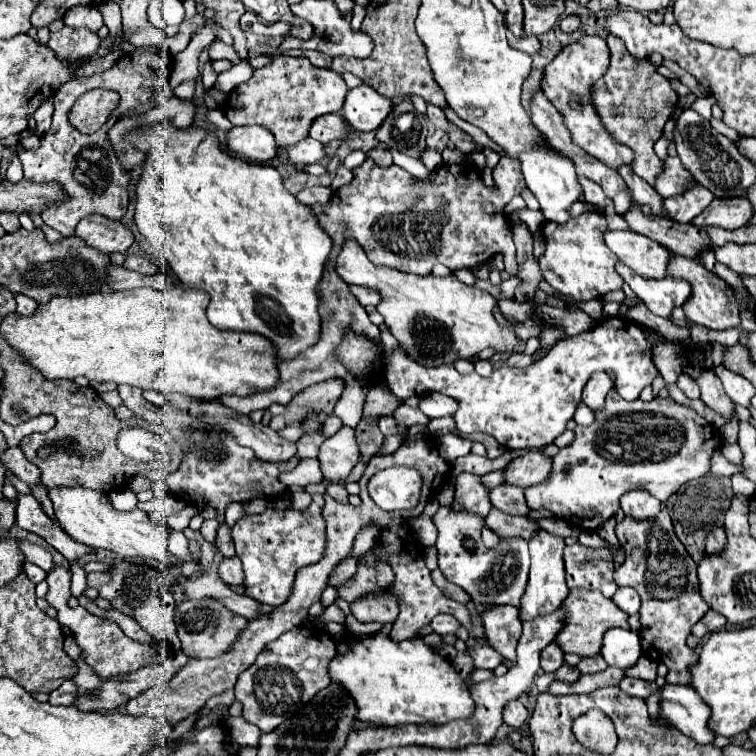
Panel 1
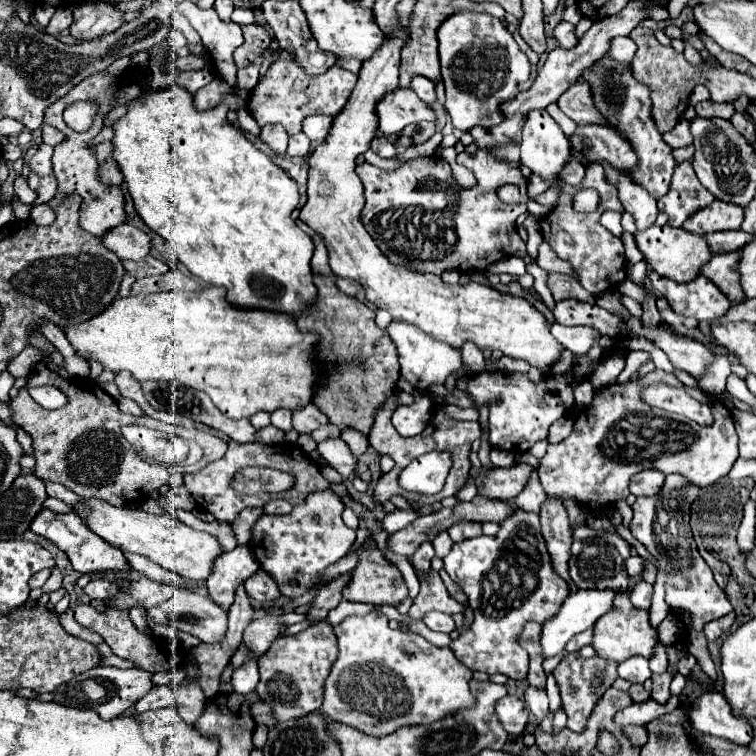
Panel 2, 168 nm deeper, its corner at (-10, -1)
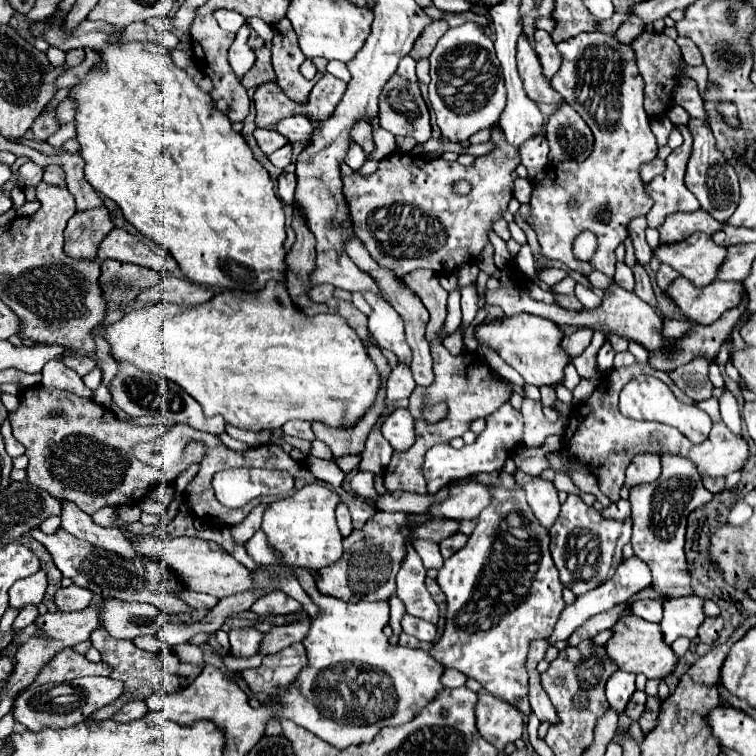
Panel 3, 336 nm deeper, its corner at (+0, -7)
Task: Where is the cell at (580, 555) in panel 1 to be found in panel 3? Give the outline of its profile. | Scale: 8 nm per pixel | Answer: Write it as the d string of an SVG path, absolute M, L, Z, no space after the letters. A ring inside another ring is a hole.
M568 495L566 503L562 505L562 511L550 529L550 551L552 559L560 571L562 583L574 593L582 595L586 591L596 589L608 579L608 571L612 567L612 555L616 541L624 529L624 523L604 519L594 507L588 507L578 495ZM558 555L558 561L556 561Z

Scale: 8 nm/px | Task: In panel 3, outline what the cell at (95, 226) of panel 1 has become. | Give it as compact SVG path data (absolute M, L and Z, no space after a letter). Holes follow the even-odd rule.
M114 229L112 233L106 235L106 239L98 247L96 259L98 261L116 259L116 261L134 263L134 265L140 265L140 267L152 267L152 269L160 271L162 275L166 273L164 259L154 255L136 235L130 235L124 229Z

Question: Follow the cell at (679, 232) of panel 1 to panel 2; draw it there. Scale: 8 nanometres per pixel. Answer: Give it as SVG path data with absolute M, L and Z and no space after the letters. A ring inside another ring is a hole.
M742 229L738 231L718 231L718 233L708 233L708 245L712 253L728 253L728 251L740 251L746 243L754 239L752 233L746 233Z

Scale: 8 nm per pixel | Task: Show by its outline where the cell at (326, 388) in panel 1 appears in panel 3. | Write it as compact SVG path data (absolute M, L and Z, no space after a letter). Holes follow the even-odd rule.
M288 421L288 423L284 423L282 431L292 437L300 437L300 439L308 439L308 441L314 439L310 423L304 423L304 421Z

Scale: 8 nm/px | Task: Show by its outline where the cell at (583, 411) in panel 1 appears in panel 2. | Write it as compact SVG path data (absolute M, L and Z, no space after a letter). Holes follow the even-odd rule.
M582 381L580 385L574 387L574 399L580 409L586 409L586 405L590 405L592 397L594 397L594 387L590 385L590 381Z

